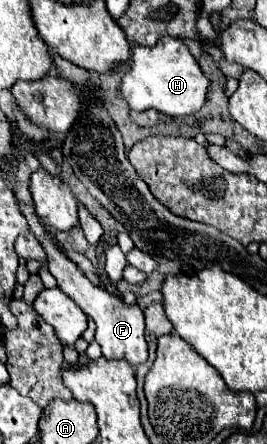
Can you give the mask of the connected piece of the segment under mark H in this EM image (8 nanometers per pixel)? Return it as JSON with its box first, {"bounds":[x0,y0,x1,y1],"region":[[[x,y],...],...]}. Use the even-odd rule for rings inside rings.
{"bounds":[118,36,208,118],"region":[[[164,36],[152,48],[136,46],[130,70],[124,74],[118,90],[134,112],[146,112],[154,108],[172,118],[180,118],[194,114],[204,106],[208,84],[208,78],[202,74],[186,44],[180,38]]]}

